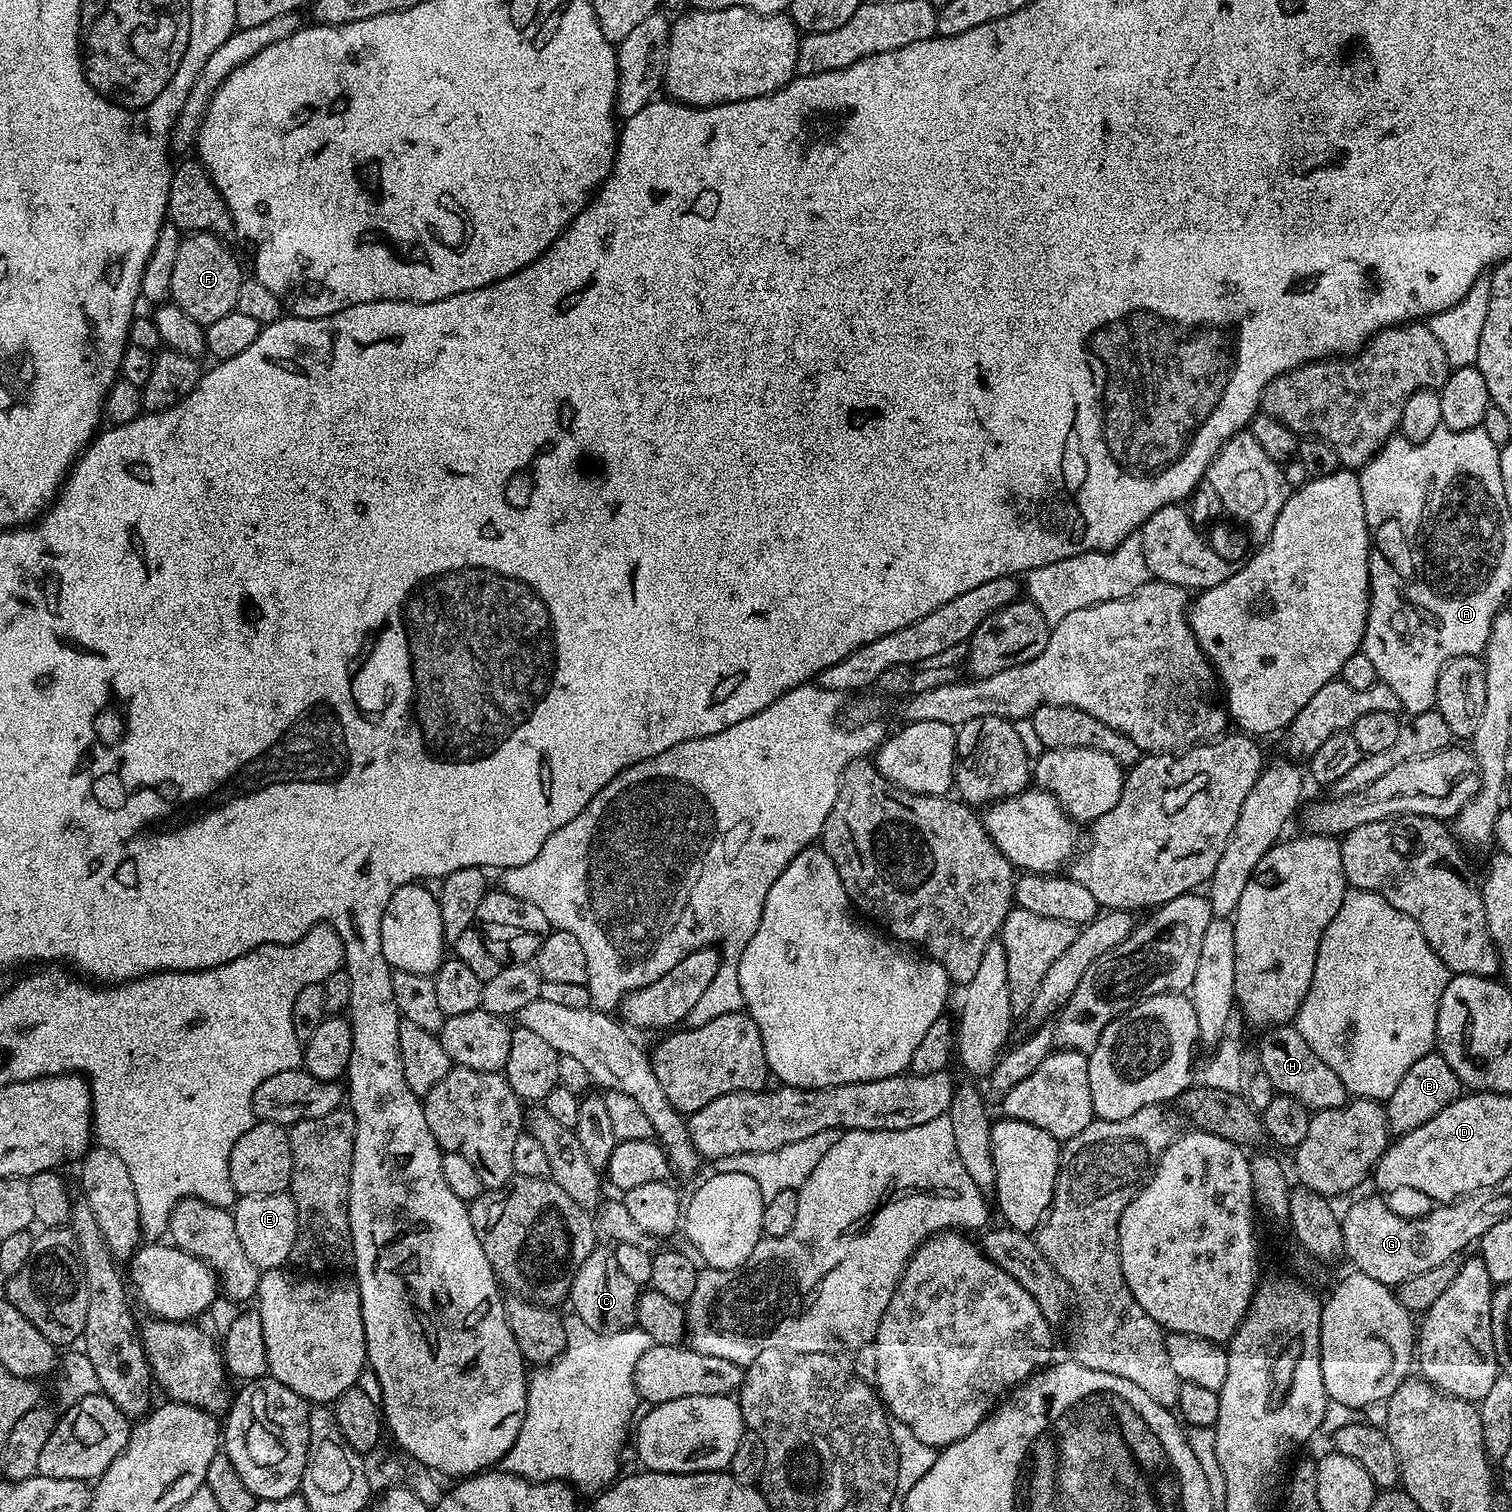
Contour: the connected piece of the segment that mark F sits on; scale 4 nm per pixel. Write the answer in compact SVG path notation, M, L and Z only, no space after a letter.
M194 232L181 239L178 259L174 261L174 278L170 278L170 300L186 310L194 322L207 326L218 322L222 314L230 314L235 309L242 273L235 254L228 247L225 241L208 232Z

